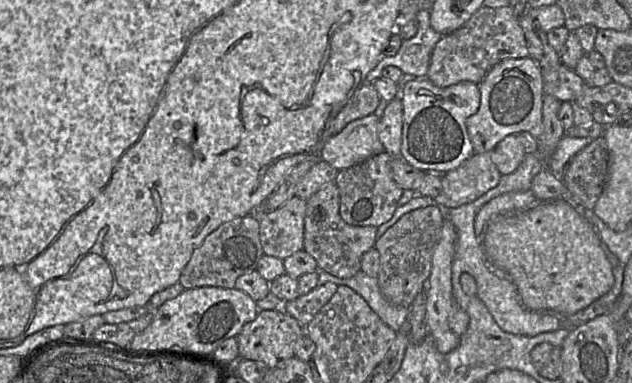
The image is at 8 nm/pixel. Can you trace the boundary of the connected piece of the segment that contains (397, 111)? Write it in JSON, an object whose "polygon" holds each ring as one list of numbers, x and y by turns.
{"polygon":[[400,97,388,102,377,131,384,151,393,157,401,157,403,105]]}

